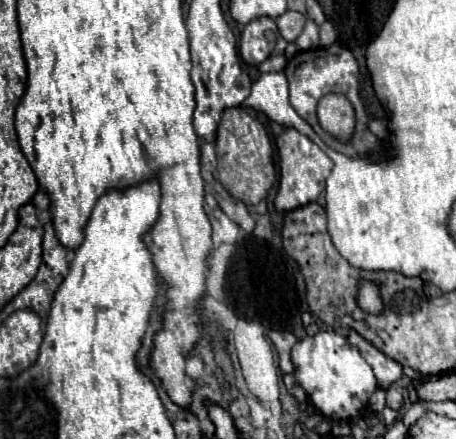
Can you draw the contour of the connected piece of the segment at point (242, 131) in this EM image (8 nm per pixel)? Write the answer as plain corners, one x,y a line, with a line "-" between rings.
242,108
224,110
216,132
216,156
222,186
230,192
230,196
242,200
248,206
254,206
260,200
264,200
268,190
276,182
276,170
272,164
272,146
268,134
264,126

